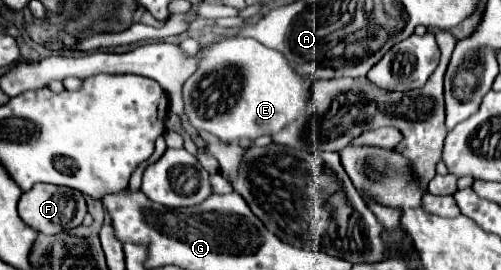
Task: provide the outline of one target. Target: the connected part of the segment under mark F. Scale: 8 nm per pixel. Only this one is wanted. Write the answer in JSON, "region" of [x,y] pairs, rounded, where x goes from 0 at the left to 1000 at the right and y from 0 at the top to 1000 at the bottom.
{"region":[[[74,678],[74,685],[66,685],[58,707],[50,707],[42,722],[42,737],[38,737],[38,796],[70,856],[90,863],[90,870],[114,870],[118,856],[158,841],[166,804],[174,796],[174,759],[170,759],[170,730],[158,722],[158,707],[150,707],[150,700]]]}

